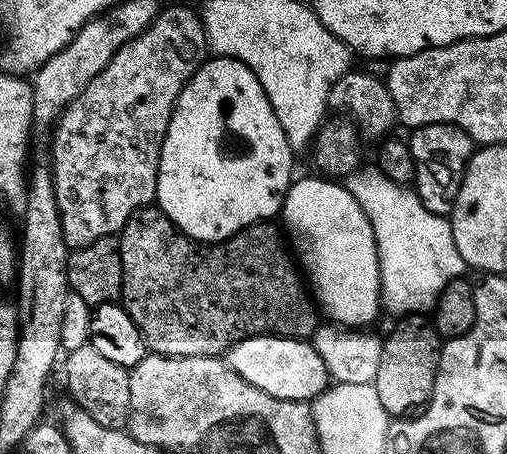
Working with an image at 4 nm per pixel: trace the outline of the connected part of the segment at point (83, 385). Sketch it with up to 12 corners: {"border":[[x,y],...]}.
{"border":[[90,343],[64,356],[76,406],[126,430],[129,368]]}

